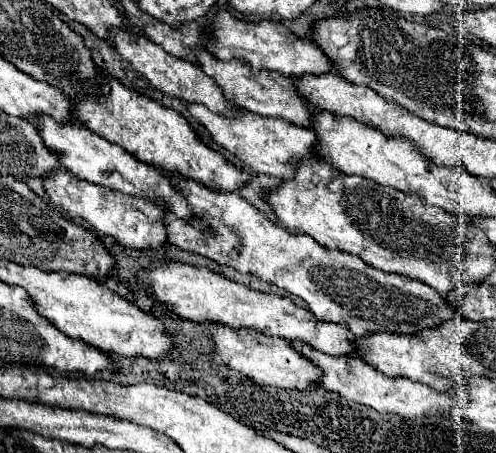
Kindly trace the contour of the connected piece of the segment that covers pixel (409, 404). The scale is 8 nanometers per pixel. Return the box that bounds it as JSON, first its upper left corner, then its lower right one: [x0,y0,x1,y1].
[291,341,449,419]

